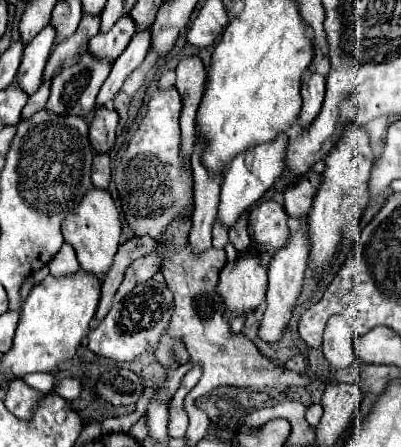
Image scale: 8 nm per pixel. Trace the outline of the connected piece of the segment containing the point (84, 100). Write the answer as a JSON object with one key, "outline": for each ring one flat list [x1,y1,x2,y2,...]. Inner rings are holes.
{"outline":[[87,50,75,66,63,68,53,78,47,108,53,112,73,112,85,118,95,108,95,98,111,72,111,66,113,62,109,58,97,58]]}

